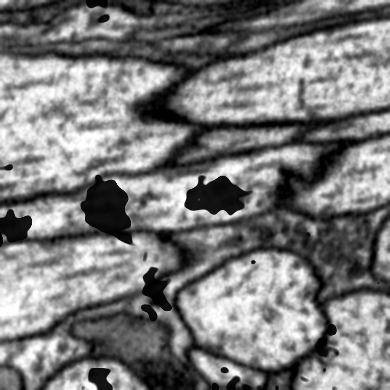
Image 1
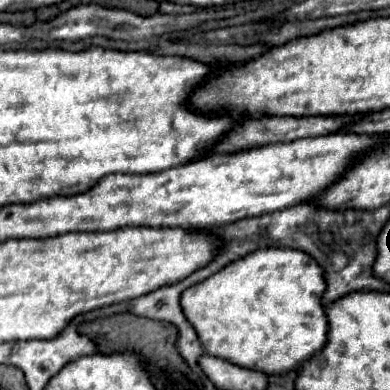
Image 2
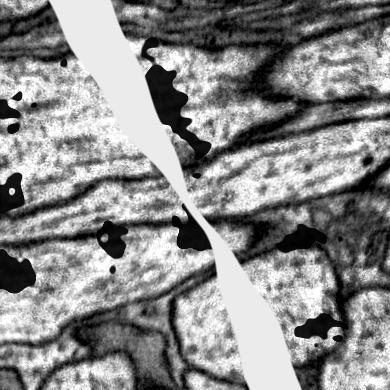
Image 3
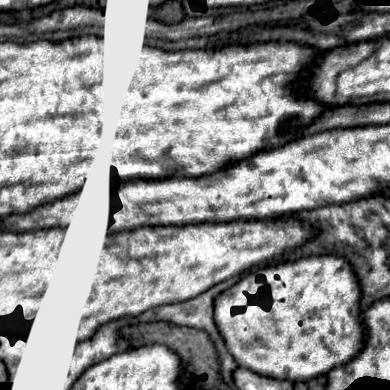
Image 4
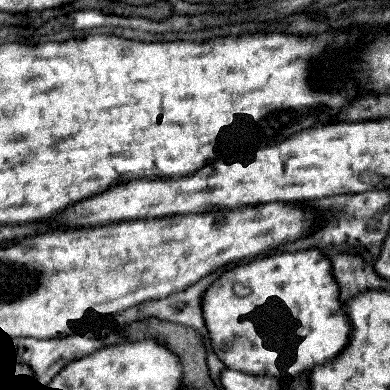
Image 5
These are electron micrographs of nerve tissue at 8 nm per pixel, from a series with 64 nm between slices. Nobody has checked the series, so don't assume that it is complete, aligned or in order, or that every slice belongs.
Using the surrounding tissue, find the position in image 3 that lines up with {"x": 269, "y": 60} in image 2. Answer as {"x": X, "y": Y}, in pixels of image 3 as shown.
{"x": 277, "y": 56}

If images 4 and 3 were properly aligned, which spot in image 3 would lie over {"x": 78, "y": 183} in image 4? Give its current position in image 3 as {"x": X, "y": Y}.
{"x": 75, "y": 192}

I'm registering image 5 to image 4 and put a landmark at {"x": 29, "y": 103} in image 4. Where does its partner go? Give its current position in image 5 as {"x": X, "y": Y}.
{"x": 39, "y": 105}

